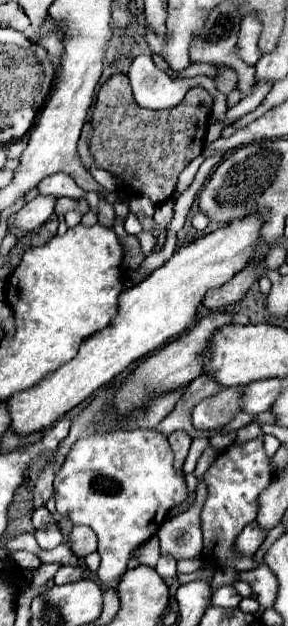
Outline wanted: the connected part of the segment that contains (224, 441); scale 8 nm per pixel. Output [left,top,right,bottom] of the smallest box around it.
[210,433,236,450]

